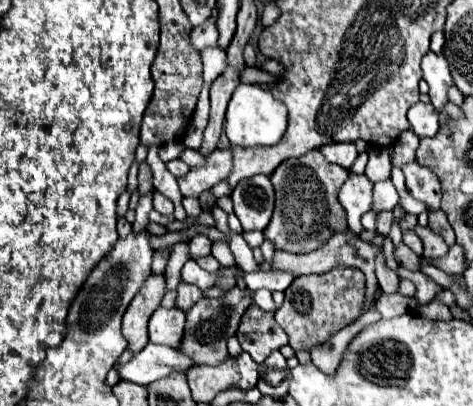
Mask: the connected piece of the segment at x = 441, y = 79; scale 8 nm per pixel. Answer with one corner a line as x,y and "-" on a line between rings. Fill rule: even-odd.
429,50
425,54
423,62
421,62
421,68
423,68
425,82
429,84
431,104
439,110
441,124
447,124
451,118
443,112
443,104
447,104
447,88
453,84
449,64
447,64
447,60
441,54
435,54
435,52

